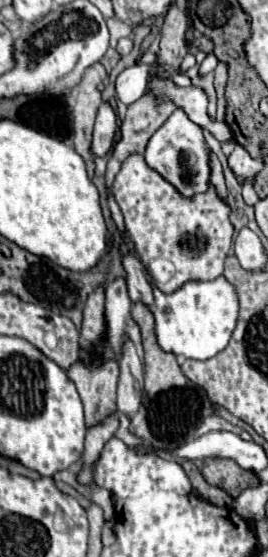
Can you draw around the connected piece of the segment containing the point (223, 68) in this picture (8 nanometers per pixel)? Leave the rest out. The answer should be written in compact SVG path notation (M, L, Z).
M219 63L215 69L215 89L217 89L217 119L225 119L225 85L227 85L227 65Z

